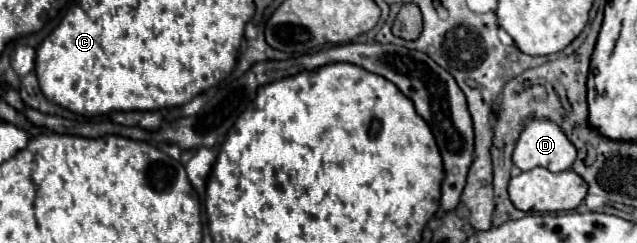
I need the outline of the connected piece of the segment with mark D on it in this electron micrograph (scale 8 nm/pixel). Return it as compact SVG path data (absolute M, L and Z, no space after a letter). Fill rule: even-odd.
M552 120L528 122L514 148L514 164L520 170L532 170L536 166L542 166L550 172L562 172L570 170L574 160L574 144Z

